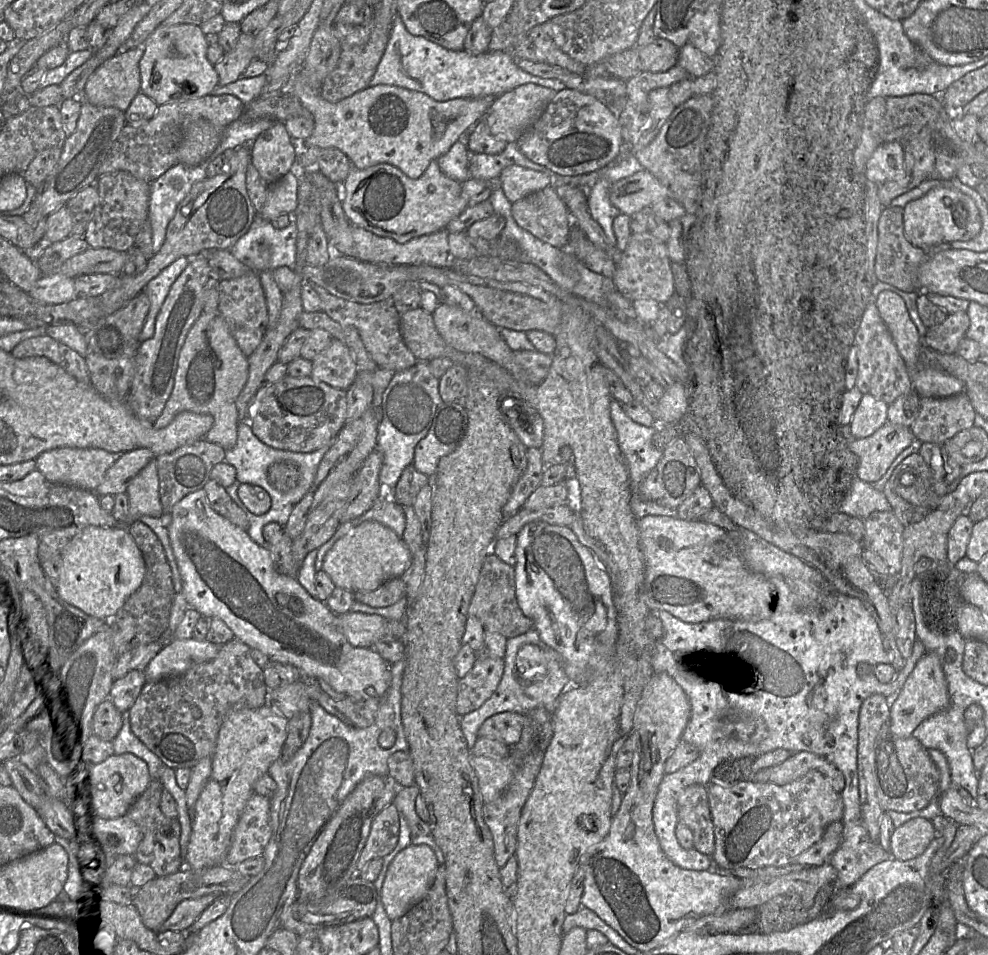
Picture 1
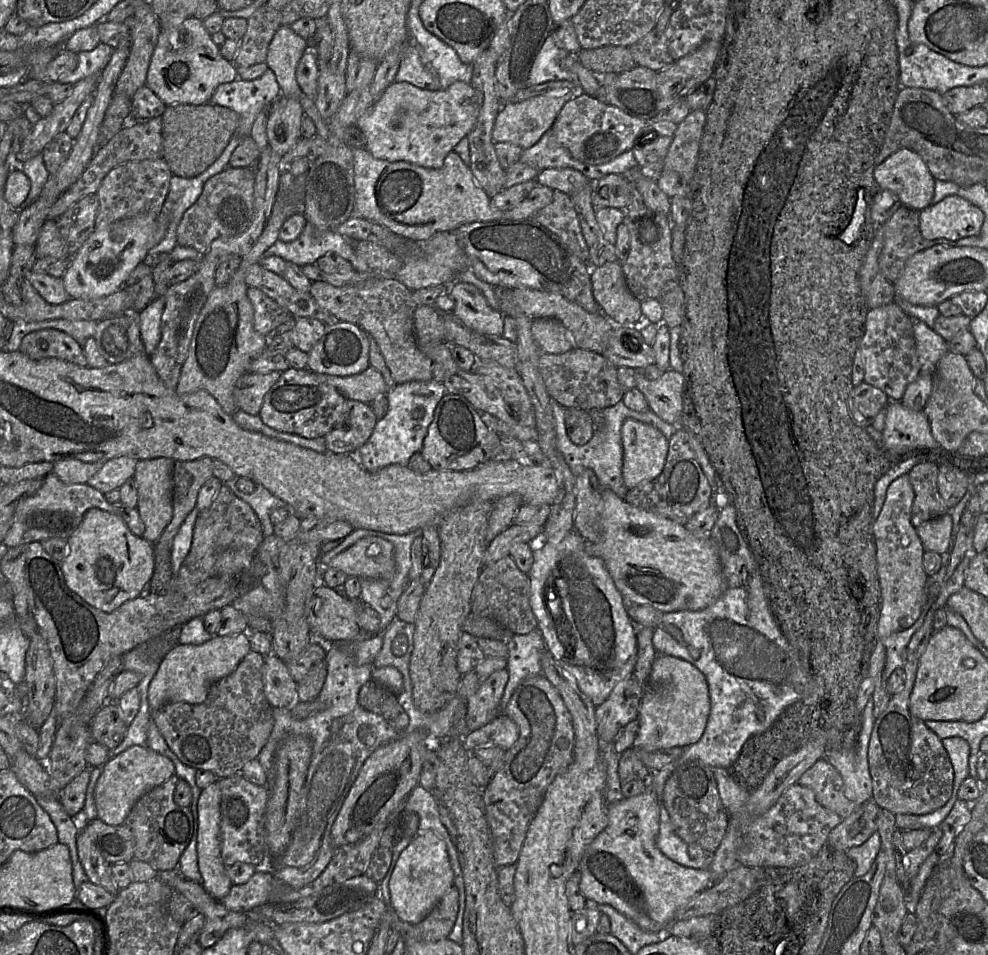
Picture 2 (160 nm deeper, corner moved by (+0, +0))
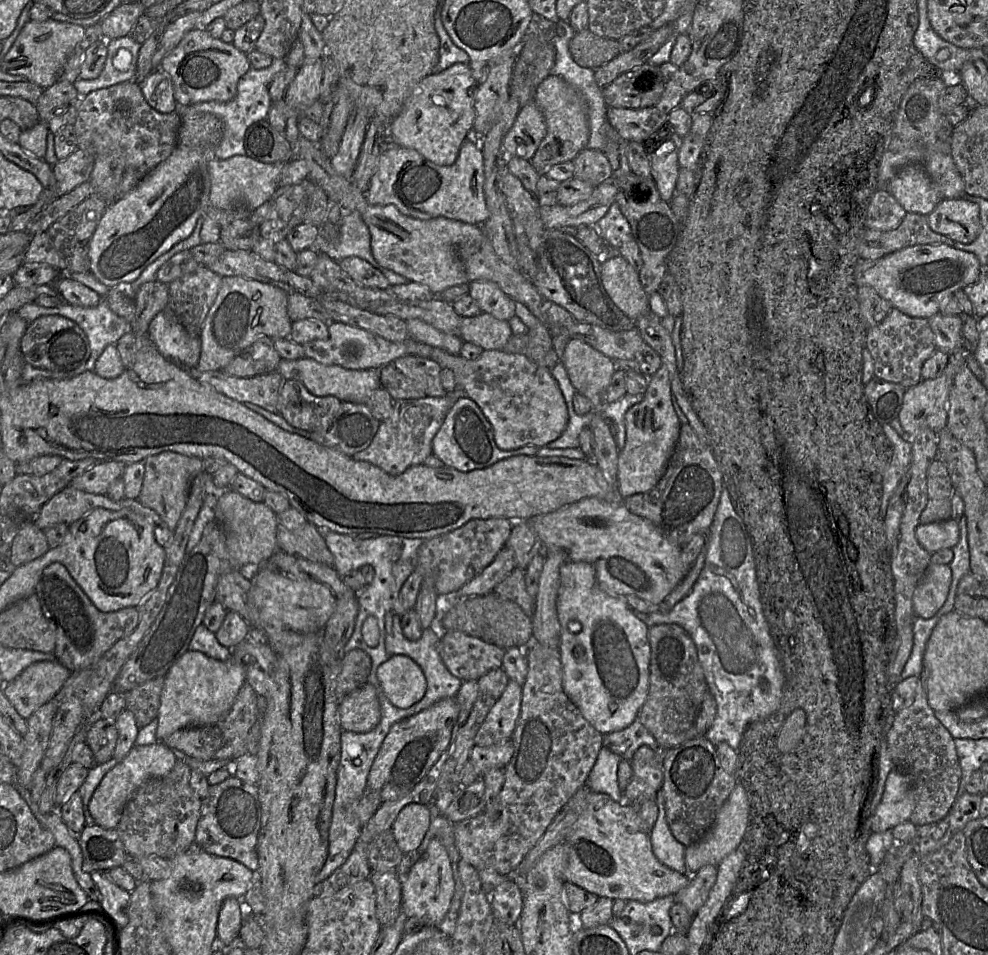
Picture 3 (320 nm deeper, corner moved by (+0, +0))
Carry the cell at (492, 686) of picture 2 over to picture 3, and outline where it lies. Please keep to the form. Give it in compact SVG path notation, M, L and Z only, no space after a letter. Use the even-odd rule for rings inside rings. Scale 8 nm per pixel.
M514 680L508 684L488 712L475 735L479 746L492 746L512 738L521 711L522 686Z

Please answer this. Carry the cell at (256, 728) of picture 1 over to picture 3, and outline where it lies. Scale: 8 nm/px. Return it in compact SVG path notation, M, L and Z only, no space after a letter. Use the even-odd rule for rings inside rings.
M366 683L339 701L338 715L343 730L366 733L379 723L378 691L377 686Z

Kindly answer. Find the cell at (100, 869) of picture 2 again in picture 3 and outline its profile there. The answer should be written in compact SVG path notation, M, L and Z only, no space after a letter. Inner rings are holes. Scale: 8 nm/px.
M90 870L90 875L100 891L100 904L123 928L128 922L130 892L116 885L106 871Z

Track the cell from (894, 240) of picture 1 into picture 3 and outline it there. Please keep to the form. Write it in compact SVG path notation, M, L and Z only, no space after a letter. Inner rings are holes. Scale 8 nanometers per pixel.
M907 213L899 227L894 230L879 231L872 229L864 229L860 238L858 254L860 260L877 260L890 253L914 245L945 244L953 248L953 242L954 241L949 237L934 232L928 224L928 217L926 215L917 213Z

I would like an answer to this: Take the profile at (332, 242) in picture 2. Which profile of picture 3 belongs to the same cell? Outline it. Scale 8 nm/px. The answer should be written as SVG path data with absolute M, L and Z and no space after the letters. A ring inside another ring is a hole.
M344 212L338 221L339 238L336 242L330 241L323 233L323 227L315 242L310 247L319 254L325 254L336 261L346 257L358 257L379 269L390 281L391 285L409 283L402 275L381 267L373 257L370 243L370 232L362 220L359 212Z

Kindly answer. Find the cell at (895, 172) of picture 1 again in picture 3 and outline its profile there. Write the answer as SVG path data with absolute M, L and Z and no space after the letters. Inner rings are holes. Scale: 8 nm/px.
M920 164L904 166L885 189L907 213L928 216L942 201L936 185Z

